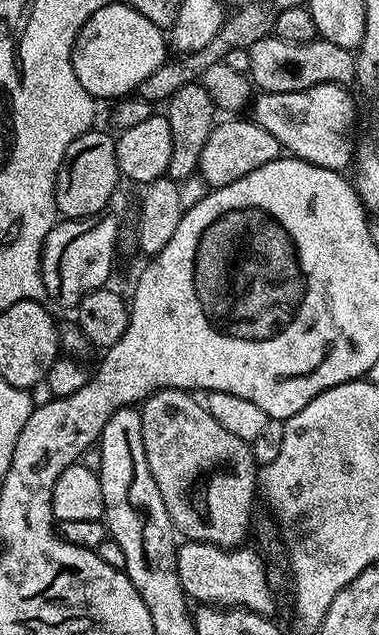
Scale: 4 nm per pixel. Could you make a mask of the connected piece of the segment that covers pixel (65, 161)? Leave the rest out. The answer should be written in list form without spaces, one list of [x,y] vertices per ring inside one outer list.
[[[99,129],[82,133],[82,137],[70,141],[70,149],[66,149],[66,157],[62,157],[62,165],[56,174],[56,210],[64,219],[90,219],[94,215],[107,212],[108,202],[119,183],[122,183],[122,176],[118,169],[115,138]]]

